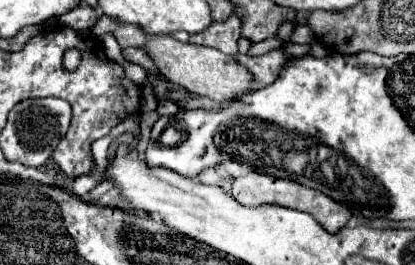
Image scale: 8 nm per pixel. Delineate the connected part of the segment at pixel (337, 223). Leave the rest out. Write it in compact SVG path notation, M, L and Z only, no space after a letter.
M249 172L247 176L239 176L233 180L231 186L231 194L243 204L243 206L259 206L259 204L279 204L279 206L287 206L293 210L301 210L311 214L327 232L335 234L337 230L341 230L349 218L351 218L351 210L347 206L343 206L341 202L331 200L329 196L325 196L323 192L315 192L307 186L301 186L293 180L283 180L283 178L271 178L267 174L259 174L259 172Z

